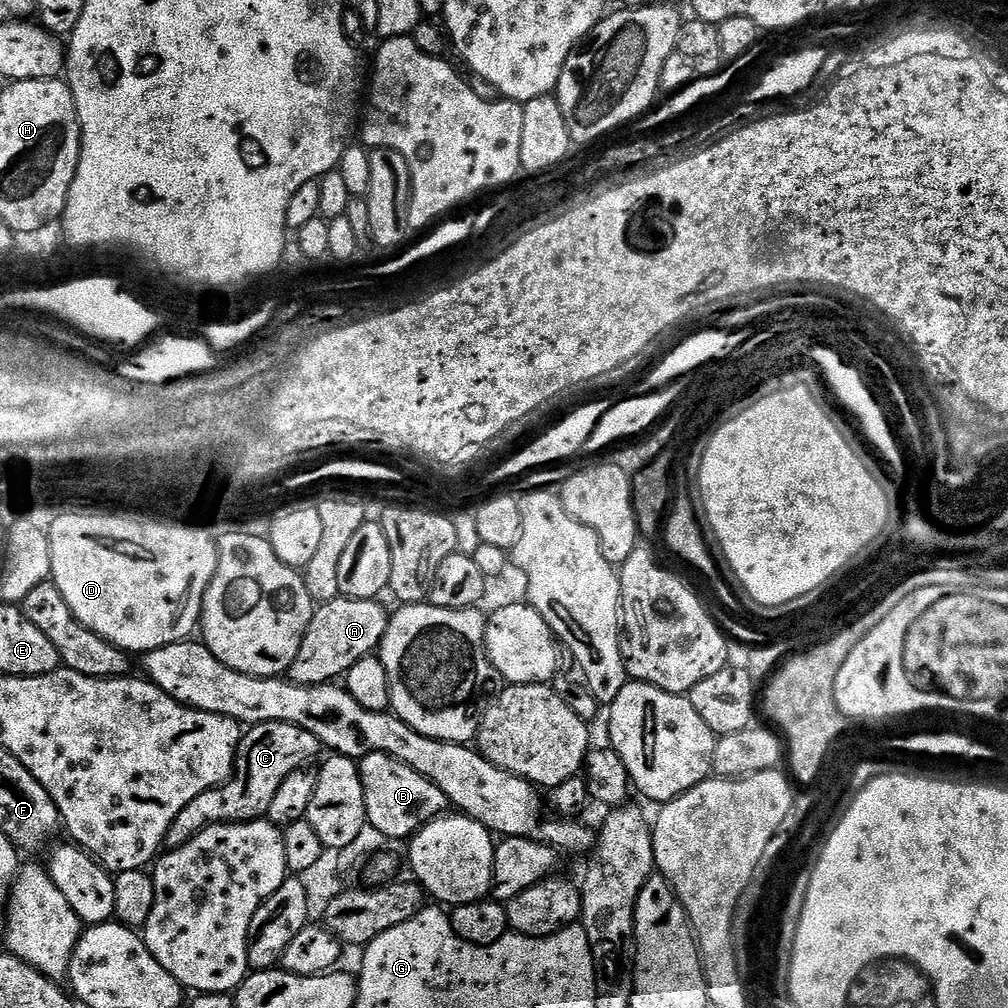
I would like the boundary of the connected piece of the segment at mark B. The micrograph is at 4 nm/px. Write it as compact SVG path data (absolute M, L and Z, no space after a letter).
M375 752L359 761L359 765L368 823L372 824L374 829L380 830L389 841L404 839L407 841L416 835L417 830L426 827L431 820L435 820L436 817L443 816L449 811L450 801L446 798L446 794L442 794L442 790L438 790L438 786L434 786L434 782L430 782L422 774L418 774L418 770L398 762L393 756Z

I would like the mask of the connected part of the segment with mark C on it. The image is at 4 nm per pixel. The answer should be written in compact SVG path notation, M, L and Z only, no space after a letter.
M286 722L251 725L240 741L240 750L236 753L236 771L232 773L232 779L219 788L198 794L198 798L194 798L194 802L190 802L190 806L186 806L186 810L174 818L168 831L167 847L173 849L186 846L186 842L215 824L243 824L246 820L267 817L270 801L274 799L278 786L282 786L290 774L307 769L311 765L308 763L319 752L322 752L320 740L314 738L310 730L302 730L302 726Z

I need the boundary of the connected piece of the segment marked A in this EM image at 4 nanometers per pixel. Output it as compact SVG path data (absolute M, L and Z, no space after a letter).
M340 596L335 600L319 605L313 611L312 621L306 630L306 638L302 638L302 646L298 650L298 658L288 667L287 679L291 680L293 684L327 684L336 682L351 670L354 662L373 655L380 647L390 619L389 609L384 609L380 603L379 599L351 600L349 596Z

